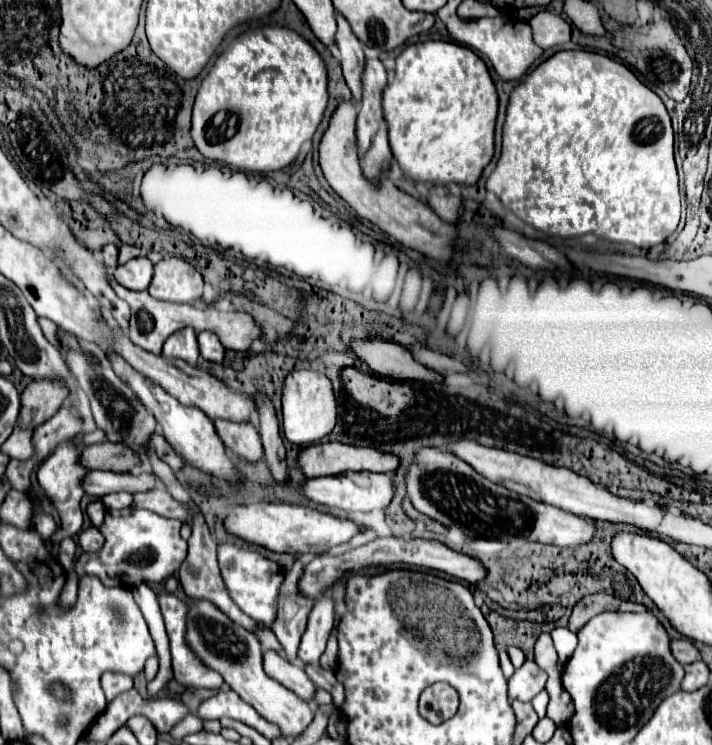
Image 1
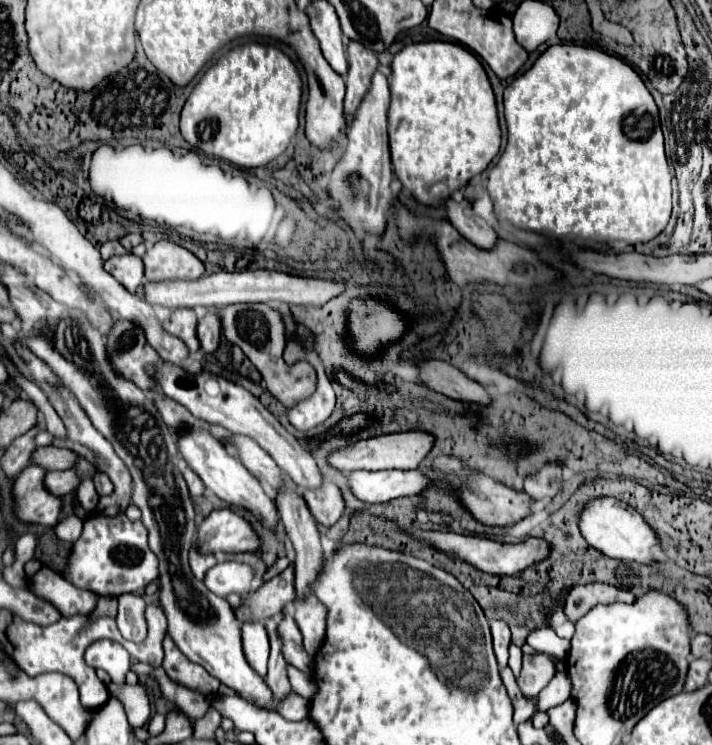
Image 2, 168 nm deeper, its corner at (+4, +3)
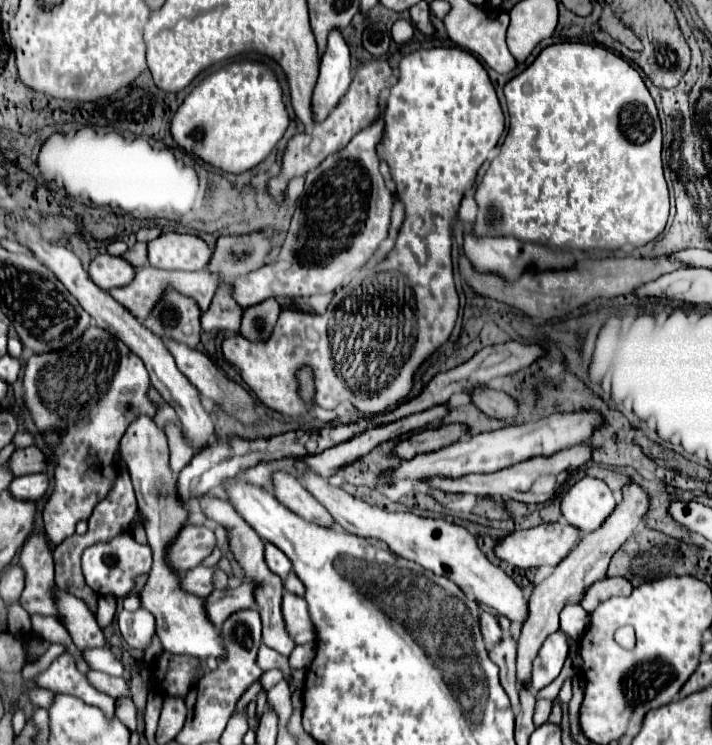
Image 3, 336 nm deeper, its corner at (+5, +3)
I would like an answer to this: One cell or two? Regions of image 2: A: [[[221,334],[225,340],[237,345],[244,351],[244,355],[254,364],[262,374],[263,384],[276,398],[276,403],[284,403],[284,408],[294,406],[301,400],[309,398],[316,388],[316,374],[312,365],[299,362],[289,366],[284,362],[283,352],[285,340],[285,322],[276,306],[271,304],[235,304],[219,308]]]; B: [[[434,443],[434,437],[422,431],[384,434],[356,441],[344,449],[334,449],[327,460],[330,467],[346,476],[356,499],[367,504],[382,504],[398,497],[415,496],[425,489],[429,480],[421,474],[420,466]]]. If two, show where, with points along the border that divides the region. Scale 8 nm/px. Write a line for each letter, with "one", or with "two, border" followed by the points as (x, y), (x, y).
A: one
B: two, border (419, 469), (382, 469), (373, 471), (357, 469), (351, 470), (344, 475)

